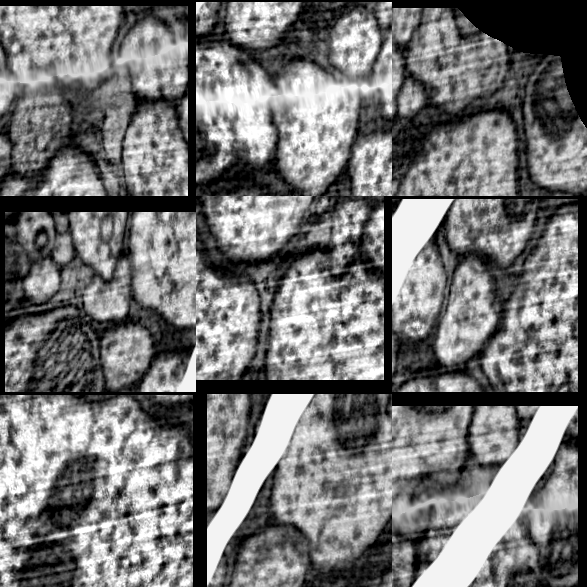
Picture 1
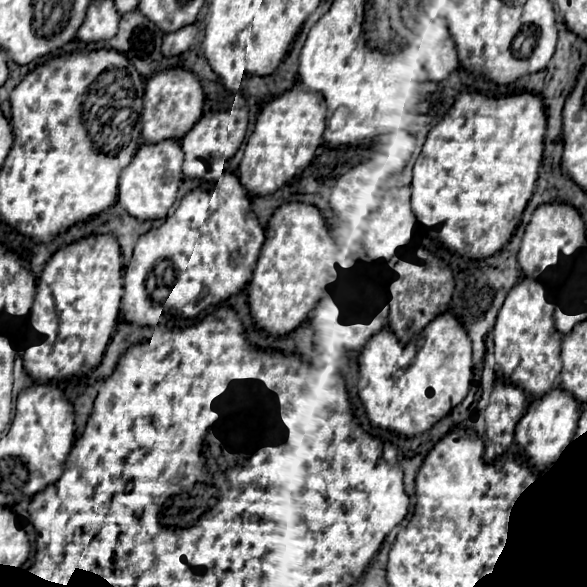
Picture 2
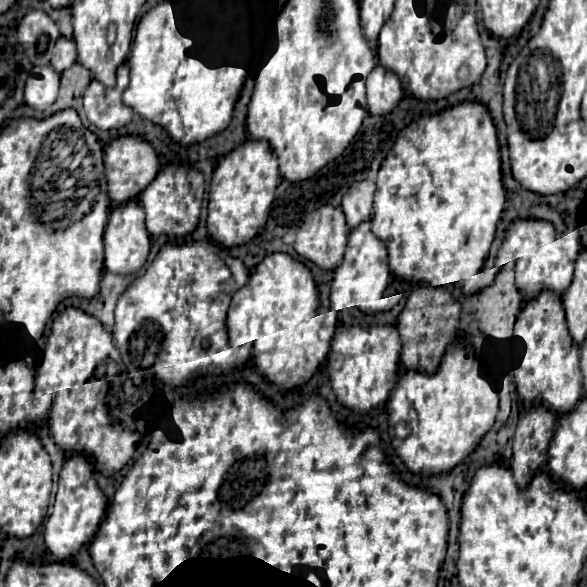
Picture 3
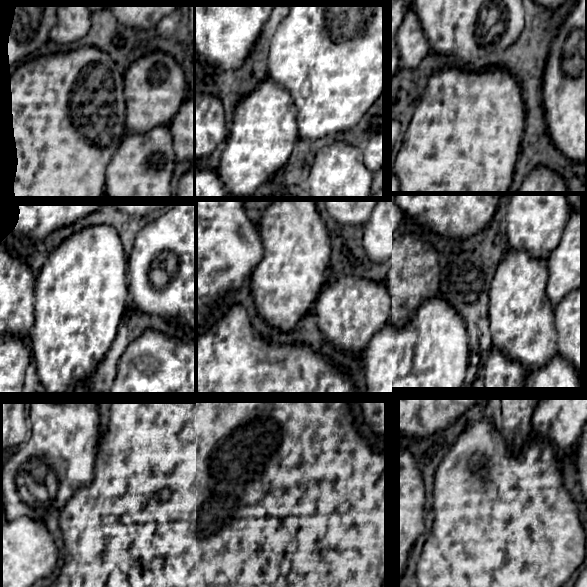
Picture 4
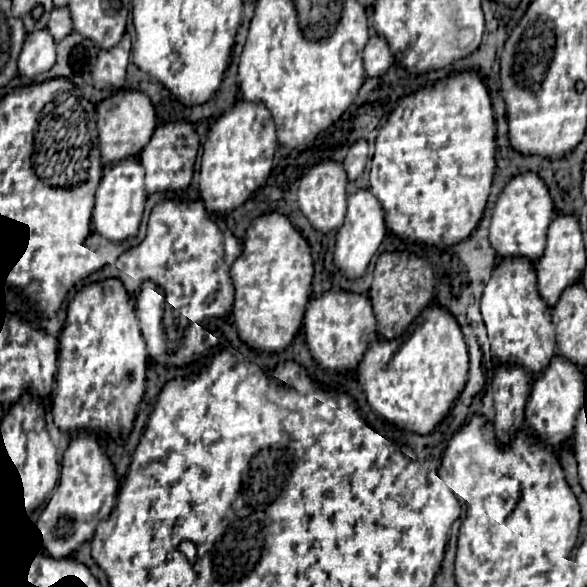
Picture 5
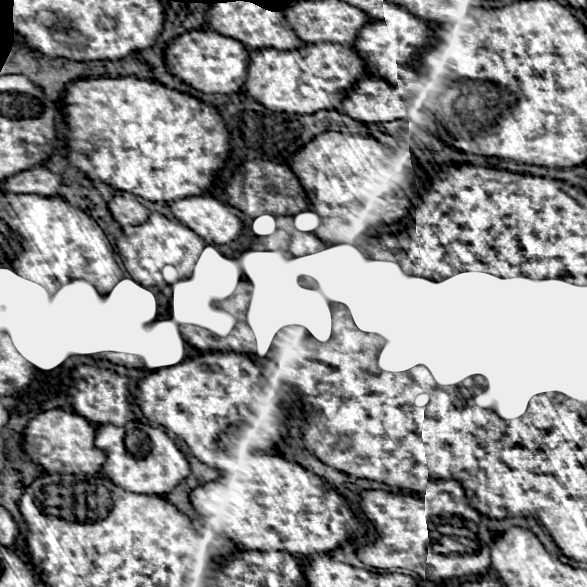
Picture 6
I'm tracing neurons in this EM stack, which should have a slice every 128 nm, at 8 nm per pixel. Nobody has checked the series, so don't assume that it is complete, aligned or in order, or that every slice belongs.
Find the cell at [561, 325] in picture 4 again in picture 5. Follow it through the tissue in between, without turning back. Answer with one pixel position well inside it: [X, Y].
[573, 316]

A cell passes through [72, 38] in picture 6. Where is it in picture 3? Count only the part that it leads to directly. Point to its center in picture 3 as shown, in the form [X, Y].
[551, 149]

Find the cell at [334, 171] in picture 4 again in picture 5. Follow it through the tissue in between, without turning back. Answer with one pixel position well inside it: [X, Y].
[323, 189]

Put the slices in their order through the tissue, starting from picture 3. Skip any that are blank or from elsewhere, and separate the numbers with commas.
3, 1, 5, 2, 4, 6

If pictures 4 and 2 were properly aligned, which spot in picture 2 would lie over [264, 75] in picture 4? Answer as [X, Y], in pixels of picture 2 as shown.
[297, 65]

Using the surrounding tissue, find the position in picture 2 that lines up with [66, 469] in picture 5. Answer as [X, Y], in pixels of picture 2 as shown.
[17, 426]

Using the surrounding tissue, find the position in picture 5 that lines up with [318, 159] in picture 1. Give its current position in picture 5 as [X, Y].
[272, 335]

